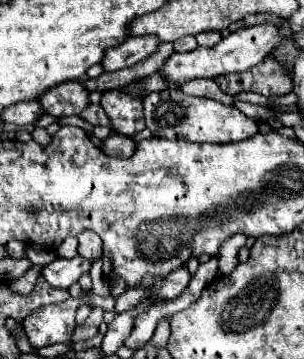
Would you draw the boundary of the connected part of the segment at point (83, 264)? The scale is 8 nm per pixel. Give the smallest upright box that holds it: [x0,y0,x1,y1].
[40,257,90,289]

